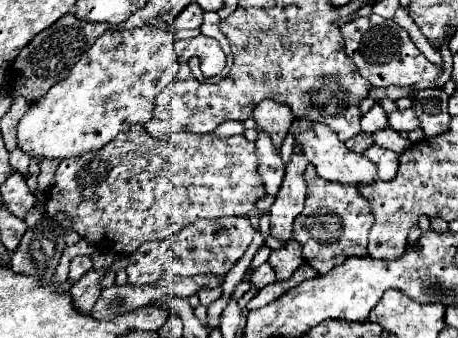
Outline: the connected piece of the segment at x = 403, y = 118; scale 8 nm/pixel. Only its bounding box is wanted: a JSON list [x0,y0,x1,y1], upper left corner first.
[389,110,419,132]

